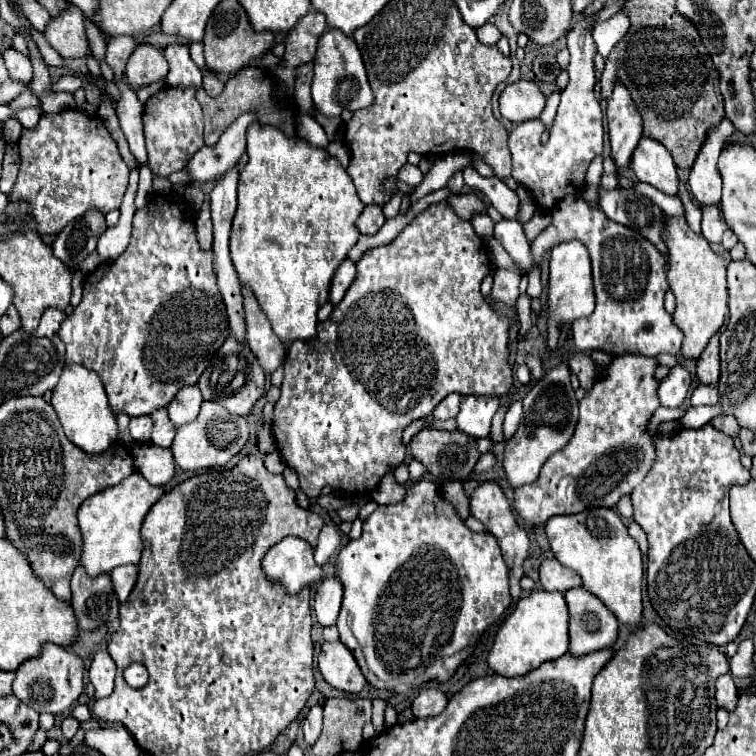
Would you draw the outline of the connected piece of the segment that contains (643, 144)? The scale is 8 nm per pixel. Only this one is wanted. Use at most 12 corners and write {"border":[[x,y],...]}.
{"border":[[644,137],[630,169],[638,181],[678,195],[680,181],[668,149]]}

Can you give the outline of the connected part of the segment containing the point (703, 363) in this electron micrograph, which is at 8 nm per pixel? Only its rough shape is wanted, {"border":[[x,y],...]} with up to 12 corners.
{"border":[[712,337],[696,365],[702,385],[718,383],[718,337]]}

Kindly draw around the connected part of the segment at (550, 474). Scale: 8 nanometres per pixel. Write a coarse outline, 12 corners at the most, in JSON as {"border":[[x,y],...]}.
{"border":[[618,357],[514,509],[614,507],[654,461],[656,359]]}

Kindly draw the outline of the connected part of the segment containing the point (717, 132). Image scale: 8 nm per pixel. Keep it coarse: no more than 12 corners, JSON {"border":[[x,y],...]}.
{"border":[[728,119],[710,127],[690,171],[690,191],[720,203],[718,157],[734,133]]}

